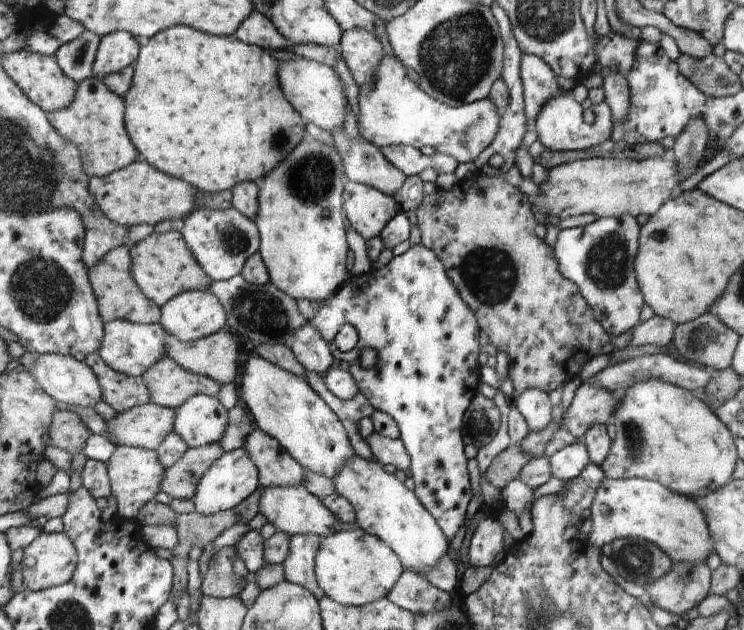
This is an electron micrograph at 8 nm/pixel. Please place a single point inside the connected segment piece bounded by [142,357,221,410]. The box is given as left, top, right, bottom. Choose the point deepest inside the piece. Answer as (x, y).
(170, 385)

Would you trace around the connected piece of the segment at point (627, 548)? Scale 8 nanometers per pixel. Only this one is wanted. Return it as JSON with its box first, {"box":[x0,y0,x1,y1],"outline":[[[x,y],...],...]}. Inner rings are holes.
{"box":[607,538,672,587],"outline":[[[618,538],[607,549],[618,574],[642,587],[662,578],[672,566],[669,556],[660,547],[642,538]]]}

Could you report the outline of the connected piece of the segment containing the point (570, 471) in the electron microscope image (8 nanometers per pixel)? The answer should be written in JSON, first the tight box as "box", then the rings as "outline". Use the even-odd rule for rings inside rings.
{"box":[548,440,589,482],"outline":[[[582,440],[574,442],[548,458],[552,476],[564,482],[577,478],[589,465],[589,452]]]}

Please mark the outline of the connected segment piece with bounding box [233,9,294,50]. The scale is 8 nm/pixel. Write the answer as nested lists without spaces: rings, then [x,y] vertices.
[[[256,9],[249,18],[245,19],[244,24],[233,36],[241,42],[260,47],[266,46],[266,49],[272,48],[272,50],[284,50],[288,46],[294,46],[294,43],[286,40],[272,25],[272,22]]]

